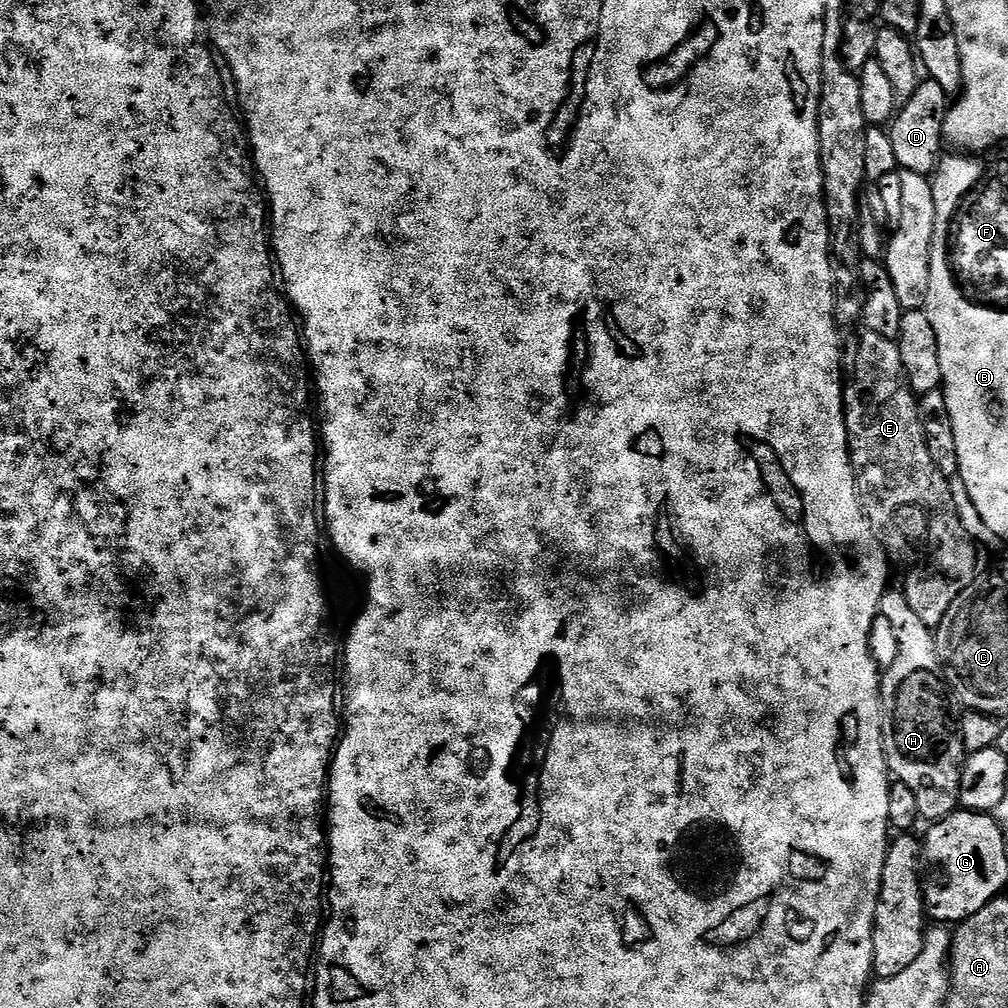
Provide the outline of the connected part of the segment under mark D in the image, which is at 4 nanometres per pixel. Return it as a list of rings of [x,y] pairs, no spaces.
[[[930,78],[921,79],[918,90],[909,100],[899,105],[890,124],[890,135],[894,146],[894,158],[905,172],[931,177],[940,166],[942,153],[946,148],[944,123],[948,117],[950,94]]]

